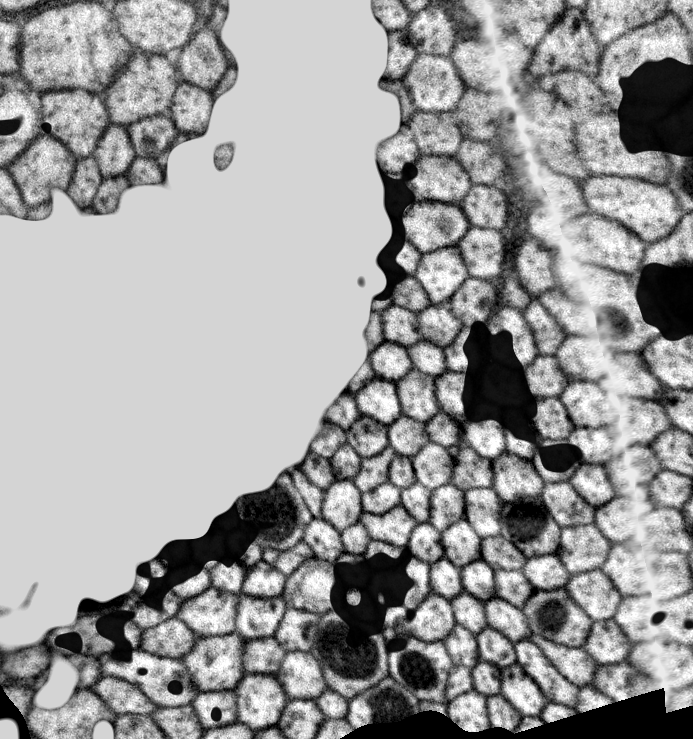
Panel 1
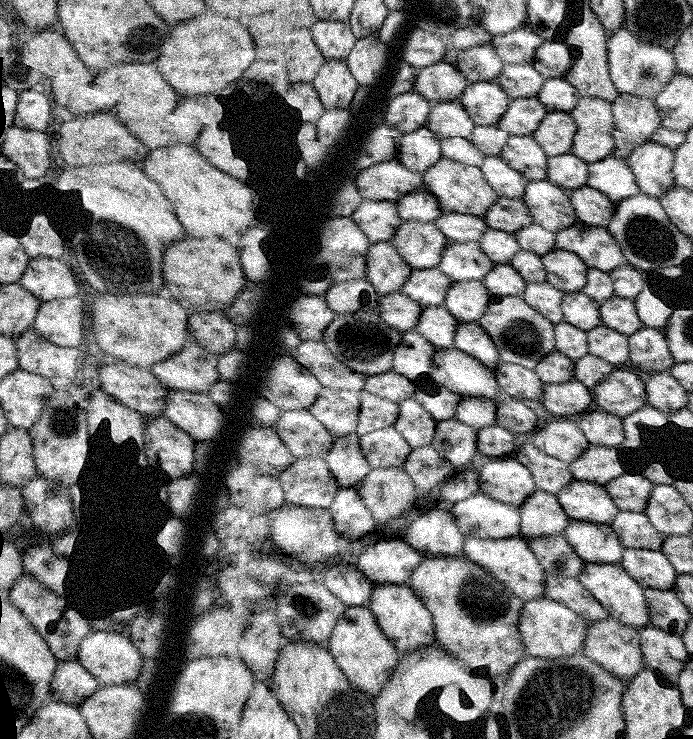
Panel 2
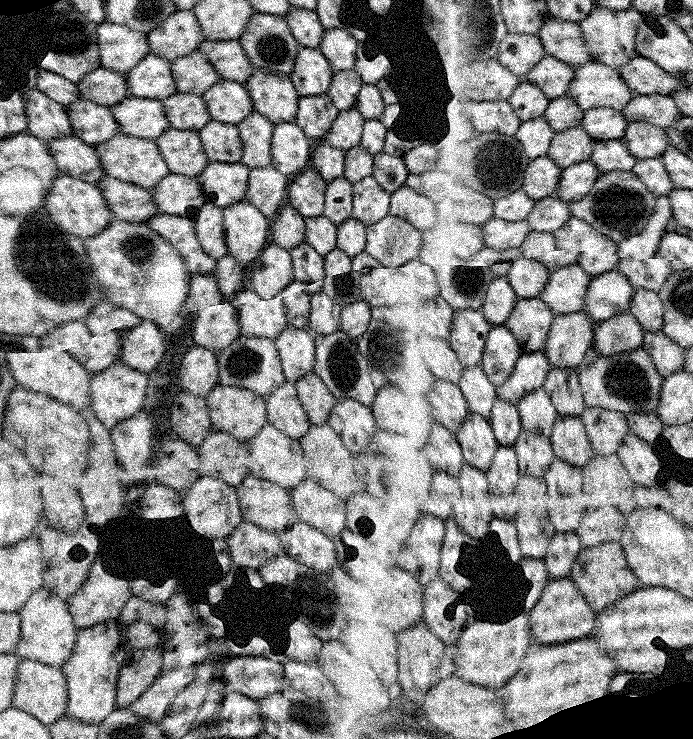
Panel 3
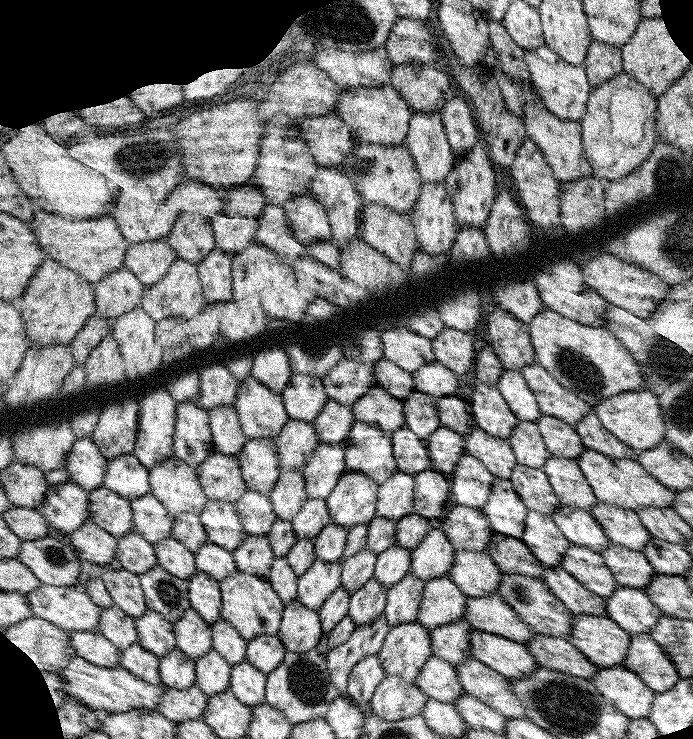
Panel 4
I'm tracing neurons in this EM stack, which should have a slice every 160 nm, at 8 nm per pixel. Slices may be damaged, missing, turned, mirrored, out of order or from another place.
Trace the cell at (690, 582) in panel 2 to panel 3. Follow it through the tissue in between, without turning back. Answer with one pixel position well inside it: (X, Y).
(107, 87)

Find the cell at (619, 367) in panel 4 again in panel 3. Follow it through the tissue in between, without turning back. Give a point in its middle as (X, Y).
(139, 268)

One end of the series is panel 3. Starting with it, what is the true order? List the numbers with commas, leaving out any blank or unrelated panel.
3, 1, 4, 2

